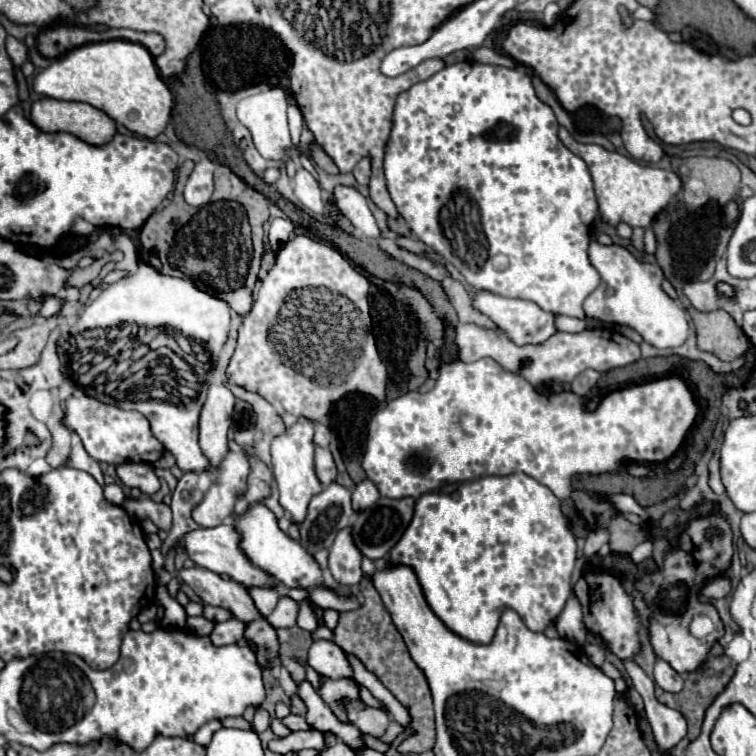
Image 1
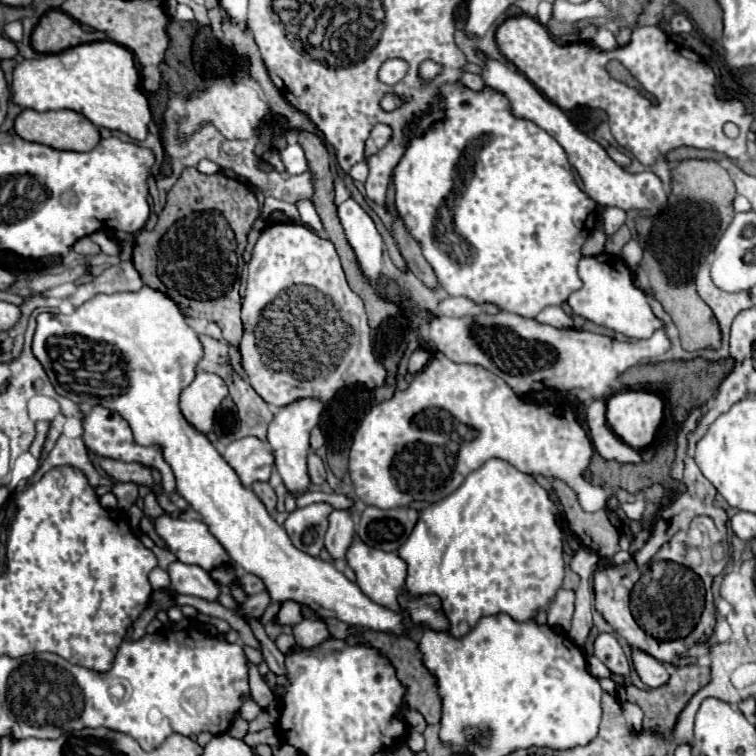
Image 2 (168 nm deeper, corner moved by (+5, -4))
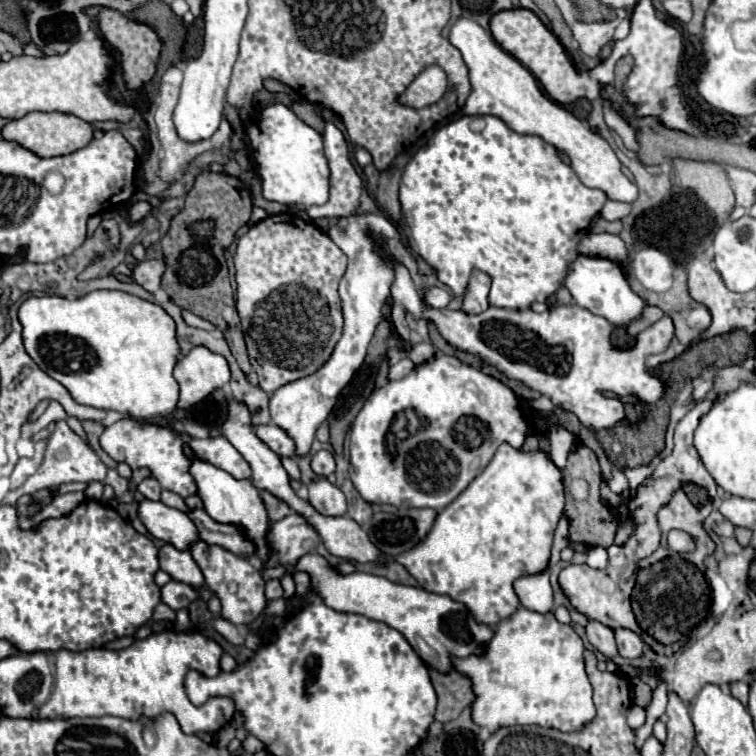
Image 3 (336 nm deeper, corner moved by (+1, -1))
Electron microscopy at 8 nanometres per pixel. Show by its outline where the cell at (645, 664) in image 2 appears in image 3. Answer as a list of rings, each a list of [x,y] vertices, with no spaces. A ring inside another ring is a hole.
[[[615,628],[613,632],[617,638],[617,650],[623,658],[639,658],[641,656],[643,640],[639,638],[639,634],[635,634],[633,630],[627,630],[627,628]]]

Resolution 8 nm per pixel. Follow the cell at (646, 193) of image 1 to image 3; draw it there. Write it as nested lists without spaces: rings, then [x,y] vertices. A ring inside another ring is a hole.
[[[459,16],[449,30],[447,40],[453,48],[461,52],[461,58],[469,70],[471,94],[463,106],[465,114],[491,114],[501,118],[511,130],[525,134],[525,136],[539,136],[547,144],[561,150],[569,156],[571,168],[577,178],[589,186],[599,188],[611,200],[619,202],[635,202],[637,200],[637,186],[631,184],[625,174],[621,172],[621,162],[617,160],[611,146],[593,132],[585,122],[577,120],[569,110],[557,106],[549,100],[537,86],[533,74],[511,54],[507,54],[493,36],[481,28],[479,22],[471,20],[469,16]]]

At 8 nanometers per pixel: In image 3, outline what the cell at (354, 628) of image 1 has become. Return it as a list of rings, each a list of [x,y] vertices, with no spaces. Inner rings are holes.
[[[431,670],[431,682],[433,682],[437,698],[439,698],[437,714],[435,714],[435,720],[439,720],[439,722],[455,720],[475,700],[471,680],[457,670],[453,670],[449,674]]]

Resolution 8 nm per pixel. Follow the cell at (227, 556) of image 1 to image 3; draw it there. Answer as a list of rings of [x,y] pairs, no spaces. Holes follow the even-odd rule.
[[[147,498],[141,500],[137,516],[153,538],[169,542],[179,550],[189,550],[189,546],[199,538],[191,518],[175,508],[165,506],[163,502],[153,502]]]

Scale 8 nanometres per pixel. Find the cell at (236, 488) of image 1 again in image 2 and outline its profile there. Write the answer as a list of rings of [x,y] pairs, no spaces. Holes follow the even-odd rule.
[[[245,437],[227,445],[223,459],[235,469],[241,485],[251,485],[253,481],[267,481],[273,469],[273,455],[267,443],[257,437]]]

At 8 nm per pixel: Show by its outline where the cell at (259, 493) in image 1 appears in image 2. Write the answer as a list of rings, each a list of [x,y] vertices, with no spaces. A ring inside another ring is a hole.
[[[257,481],[257,483],[251,485],[251,489],[263,501],[263,505],[267,507],[267,511],[271,515],[275,515],[275,501],[277,501],[277,497],[275,497],[275,491],[271,489],[271,485],[269,483],[263,483],[263,481]]]

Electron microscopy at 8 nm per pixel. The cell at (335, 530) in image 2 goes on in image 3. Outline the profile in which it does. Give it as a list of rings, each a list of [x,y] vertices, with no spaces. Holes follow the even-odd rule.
[[[317,478],[307,484],[311,506],[325,516],[343,516],[347,512],[345,494],[327,478]]]

